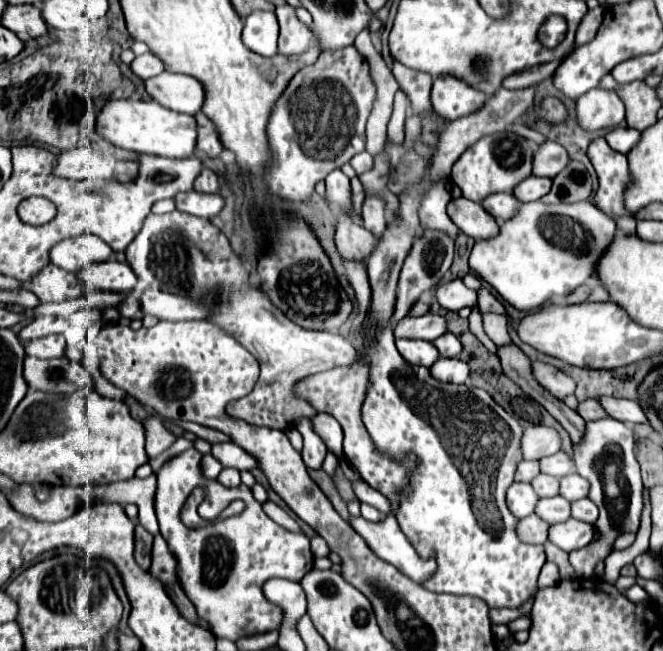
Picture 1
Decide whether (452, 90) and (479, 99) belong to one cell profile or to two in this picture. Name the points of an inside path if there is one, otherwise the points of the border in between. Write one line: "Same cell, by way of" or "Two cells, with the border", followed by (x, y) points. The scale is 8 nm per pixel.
Same cell, by way of (466, 94)

